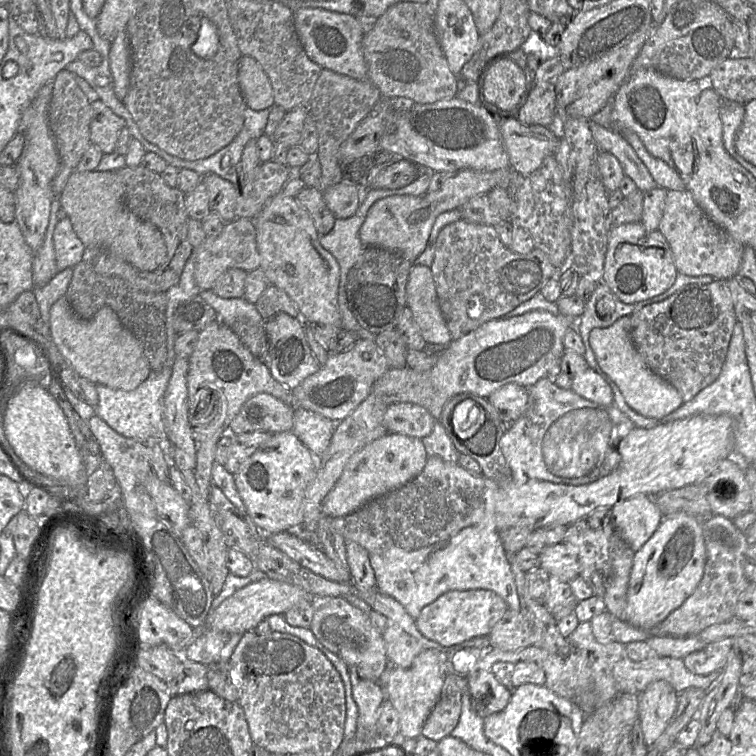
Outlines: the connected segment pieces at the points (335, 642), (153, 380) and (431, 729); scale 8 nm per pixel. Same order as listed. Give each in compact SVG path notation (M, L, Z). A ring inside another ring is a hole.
M312 597L311 604L313 620L309 629L316 639L344 661L348 668L355 668L360 677L380 684L389 659L384 640L368 613L341 597Z
M167 355L166 365L161 370L151 370L149 376L136 389L124 391L113 389L103 384L96 384L99 402L95 407L96 414L101 417L112 429L119 434L135 439L142 444L162 444L166 439L163 421L164 394L171 376L172 366L175 360L169 360Z
M447 674L440 699L426 719L422 735L439 742L451 734L457 726L462 708L462 689L456 679L465 678L456 674Z

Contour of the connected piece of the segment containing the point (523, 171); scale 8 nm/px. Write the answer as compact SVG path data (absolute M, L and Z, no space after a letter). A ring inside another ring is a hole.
M499 118L499 129L510 167L523 177L537 170L547 156L554 155L559 144L553 127L527 126L516 118Z

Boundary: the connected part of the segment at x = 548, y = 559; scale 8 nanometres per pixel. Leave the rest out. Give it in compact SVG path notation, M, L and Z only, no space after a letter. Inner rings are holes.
M564 542L546 546L539 554L540 568L562 581L570 582L580 577L580 564L577 551Z

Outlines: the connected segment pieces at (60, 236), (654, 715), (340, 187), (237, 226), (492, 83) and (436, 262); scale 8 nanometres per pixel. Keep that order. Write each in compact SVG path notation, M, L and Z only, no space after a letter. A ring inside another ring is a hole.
M68 217L60 220L55 226L53 244L59 272L74 267L82 260L85 246L76 235Z
M664 680L651 683L638 695L638 712L644 739L650 747L665 731L678 705L678 693Z
M340 182L323 192L323 200L336 218L346 219L359 208L359 190L353 184Z
M236 218L229 221L217 236L206 236L197 247L193 247L194 279L200 290L211 290L215 280L227 269L237 268L246 272L260 267L260 255L256 244L256 229L253 219Z
M506 57L498 58L491 61L485 68L478 84L481 90L481 100L488 106L488 111L491 107L502 110L512 109L518 102L526 80L523 71L511 60Z
M463 219L440 231L431 271L452 340L462 338L490 320L504 317L560 273L541 250L534 248L527 254L515 253L502 244L494 226Z

